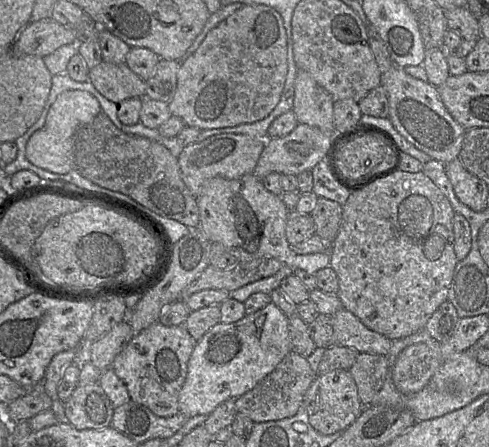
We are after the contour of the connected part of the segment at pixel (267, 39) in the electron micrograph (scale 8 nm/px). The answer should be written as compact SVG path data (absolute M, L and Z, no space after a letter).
M244 5L211 29L197 50L180 65L177 73L176 90L172 100L168 103L169 111L172 115L181 118L186 126L195 127L200 130L233 127L260 121L267 117L279 103L287 71L287 36L281 15L274 8L266 5Z

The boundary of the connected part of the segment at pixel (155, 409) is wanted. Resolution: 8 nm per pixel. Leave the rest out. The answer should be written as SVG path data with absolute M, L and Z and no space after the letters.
M159 321L135 335L115 357L111 368L126 385L130 399L159 417L179 413L178 396L196 342L183 325L164 326Z

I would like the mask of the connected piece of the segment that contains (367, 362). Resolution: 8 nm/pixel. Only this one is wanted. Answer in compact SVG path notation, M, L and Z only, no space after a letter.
M359 353L348 371L357 386L361 404L369 406L384 384L387 374L387 357L379 354Z

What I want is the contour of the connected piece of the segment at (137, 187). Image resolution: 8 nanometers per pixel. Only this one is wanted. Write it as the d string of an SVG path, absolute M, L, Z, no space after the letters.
M104 112L76 132L73 169L91 182L126 194L165 218L176 220L189 228L199 227L196 197L181 177L178 158L156 141L121 131Z

